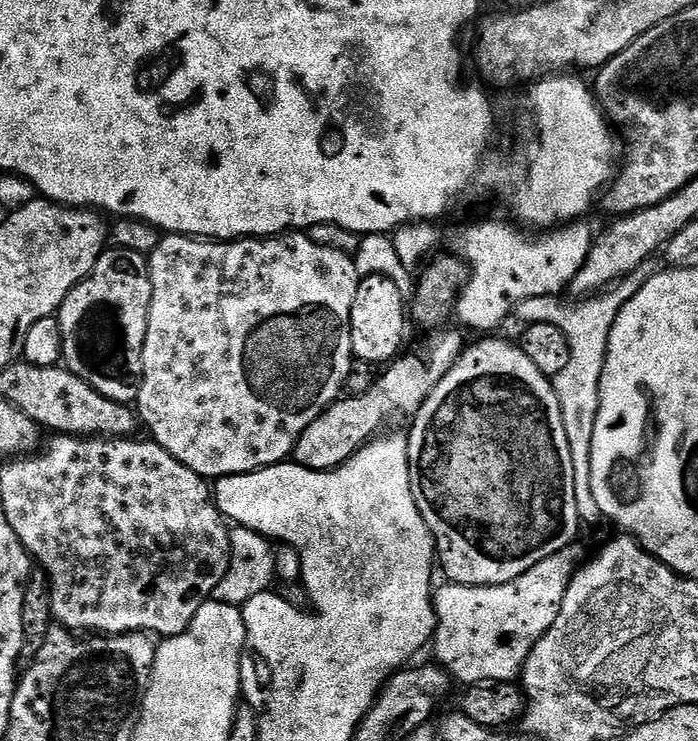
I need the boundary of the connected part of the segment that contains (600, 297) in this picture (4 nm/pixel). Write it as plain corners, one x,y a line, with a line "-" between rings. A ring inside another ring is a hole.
651,263
638,266
638,270
634,270
626,279
619,280
611,288
595,296
580,298
572,302
576,304
563,304
560,298
556,296
526,298
526,302
516,306
514,313
515,319
524,320
523,322
558,326
558,330
562,330
562,334
566,334
566,342
570,342
570,362
566,365
566,370
562,370
562,374
551,377
551,382
552,389
554,389
558,398
558,406
562,410
562,426
566,426
566,442
570,442
570,462
574,466
574,498
578,498
578,514
585,525
601,523
602,520
598,510
598,501
594,499
594,486
590,478
590,462
592,461
592,447
594,446
594,422
598,418
600,383
602,382
602,370
608,353
610,330
614,330
614,322
618,318
622,306
626,306
626,302
630,302
630,298
634,298
634,294
638,294
638,290
648,281
653,271
654,268

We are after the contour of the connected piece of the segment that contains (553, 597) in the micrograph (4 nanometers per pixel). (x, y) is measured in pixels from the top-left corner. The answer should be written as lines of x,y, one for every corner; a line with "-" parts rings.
576,546
564,548
558,554
538,562
538,566
526,570
526,574
505,584
491,584
481,588
473,588
471,584
451,582
444,582
441,588
439,585
434,592
436,606
435,663
443,668
453,681
460,683
461,680
464,686
498,680
515,681
524,671
524,663
530,650
534,650
534,646
548,633
550,626
554,626
554,618
558,618
558,614
562,610
566,590
581,563
578,548

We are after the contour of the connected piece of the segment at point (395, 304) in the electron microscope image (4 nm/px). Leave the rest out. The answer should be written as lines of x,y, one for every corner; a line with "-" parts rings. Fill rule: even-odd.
365,276
358,286
358,294
354,294
354,310
350,310
350,346
353,357
362,362
370,362
377,366
387,365
401,355
400,347
404,344
404,312
406,316
406,298
390,278
381,276

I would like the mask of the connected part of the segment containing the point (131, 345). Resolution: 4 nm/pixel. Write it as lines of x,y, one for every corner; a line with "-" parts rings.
115,246
105,250
92,273
66,294
60,307
63,367
114,402
135,402
144,377
142,350
146,346
151,297
148,257

